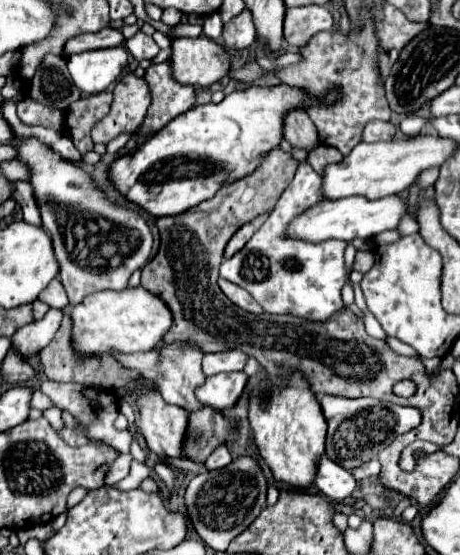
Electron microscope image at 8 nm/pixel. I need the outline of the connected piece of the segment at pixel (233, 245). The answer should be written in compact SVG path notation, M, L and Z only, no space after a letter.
M263 216L263 218L257 218L257 220L253 220L253 222L245 224L243 228L239 228L239 230L233 234L233 238L229 240L229 244L227 244L225 258L231 258L235 250L243 248L243 244L247 244L247 240L249 240L249 238L255 234L255 230L257 230L257 228L259 228L259 226L261 226L265 220L267 220L267 216Z

